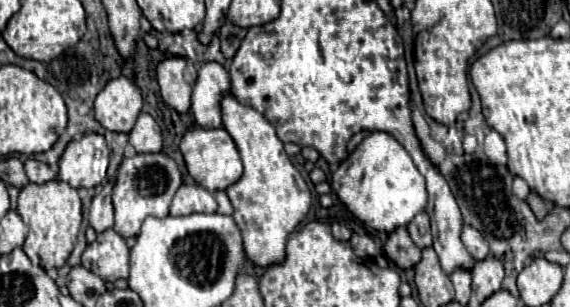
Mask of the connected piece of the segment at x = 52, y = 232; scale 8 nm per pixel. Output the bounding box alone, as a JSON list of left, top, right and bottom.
[17,181,81,271]

